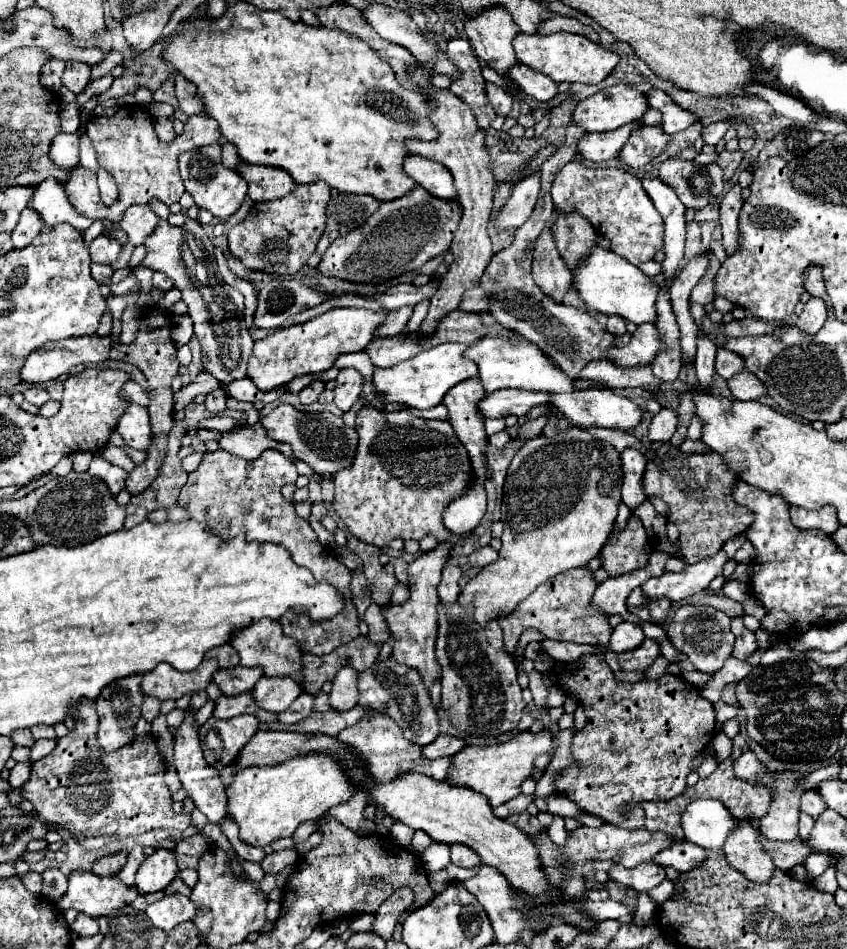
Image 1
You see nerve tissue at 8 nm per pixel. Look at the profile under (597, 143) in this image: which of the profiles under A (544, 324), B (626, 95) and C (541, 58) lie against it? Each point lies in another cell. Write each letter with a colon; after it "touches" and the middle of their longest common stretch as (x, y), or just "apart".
A: touches (578, 141)
B: touches (615, 128)
C: apart

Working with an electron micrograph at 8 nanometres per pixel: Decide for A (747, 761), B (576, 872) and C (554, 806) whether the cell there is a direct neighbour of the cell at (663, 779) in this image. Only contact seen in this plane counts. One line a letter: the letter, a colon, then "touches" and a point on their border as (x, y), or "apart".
A: apart
B: touches (622, 827)
C: touches (572, 802)

